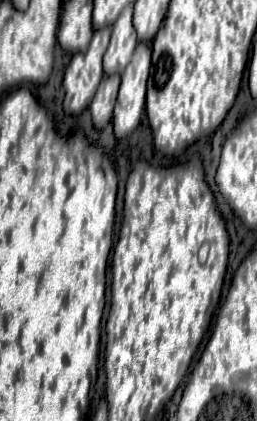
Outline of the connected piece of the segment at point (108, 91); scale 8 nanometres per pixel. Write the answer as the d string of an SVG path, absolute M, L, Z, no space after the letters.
M120 77L102 79L102 85L98 87L94 101L90 103L90 113L92 113L92 121L94 121L96 129L104 129L112 121L114 103L118 97L118 87L120 87Z

